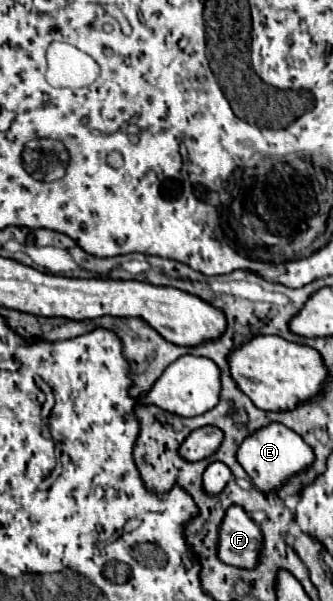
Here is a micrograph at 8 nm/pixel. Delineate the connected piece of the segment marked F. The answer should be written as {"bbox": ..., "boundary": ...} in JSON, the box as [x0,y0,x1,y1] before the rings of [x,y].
{"bbox":[217,505,261,569],"boundary":[[[237,505],[229,507],[221,525],[219,525],[219,543],[217,557],[235,567],[251,569],[257,565],[261,551],[261,529],[253,519]]]}

